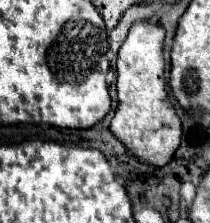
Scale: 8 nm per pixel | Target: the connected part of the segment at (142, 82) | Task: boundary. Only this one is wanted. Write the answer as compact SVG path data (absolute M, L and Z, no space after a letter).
M137 20L123 46L117 62L117 94L119 106L111 120L111 132L133 152L139 160L163 166L171 160L181 140L181 122L167 96L165 88L165 58L163 58L165 28L159 22Z

